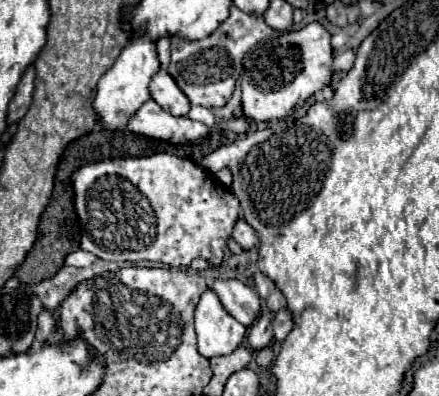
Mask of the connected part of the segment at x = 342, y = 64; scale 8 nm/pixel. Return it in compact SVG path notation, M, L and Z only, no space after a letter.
M345 50L345 52L341 52L341 54L335 56L333 68L337 72L349 72L351 66L353 66L353 62L355 62L355 52L353 50Z

